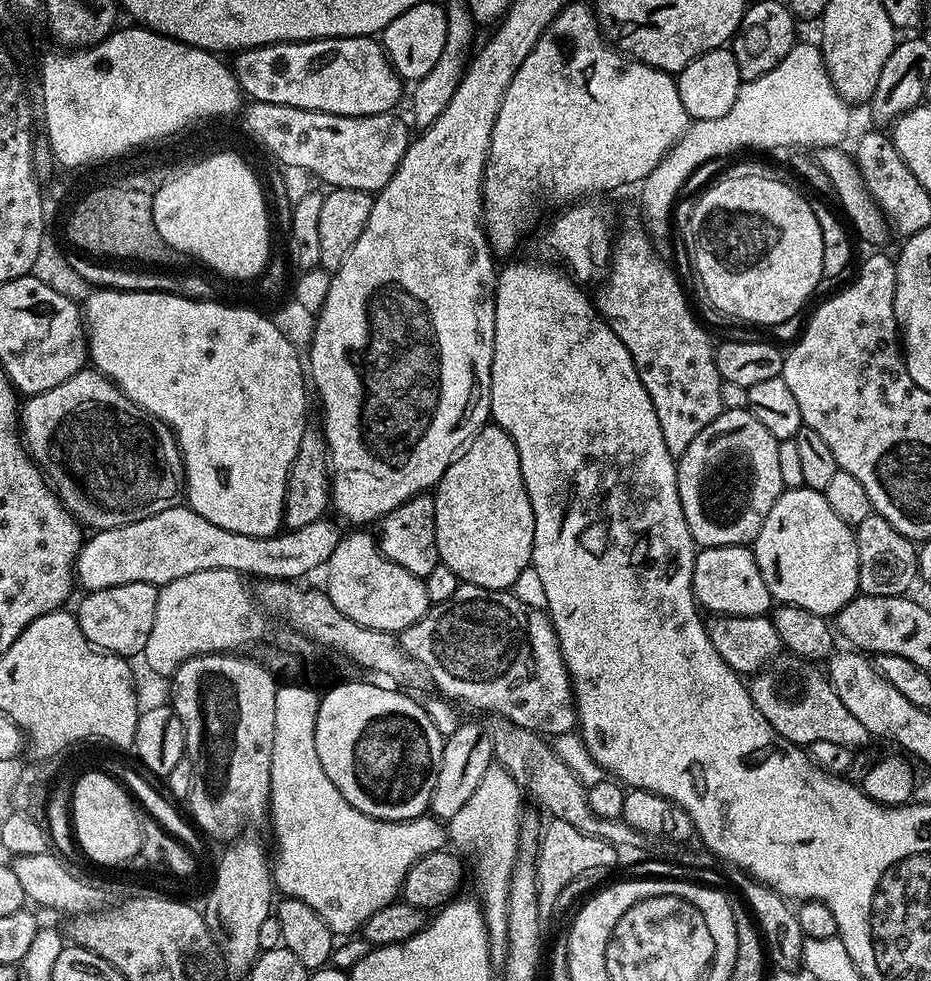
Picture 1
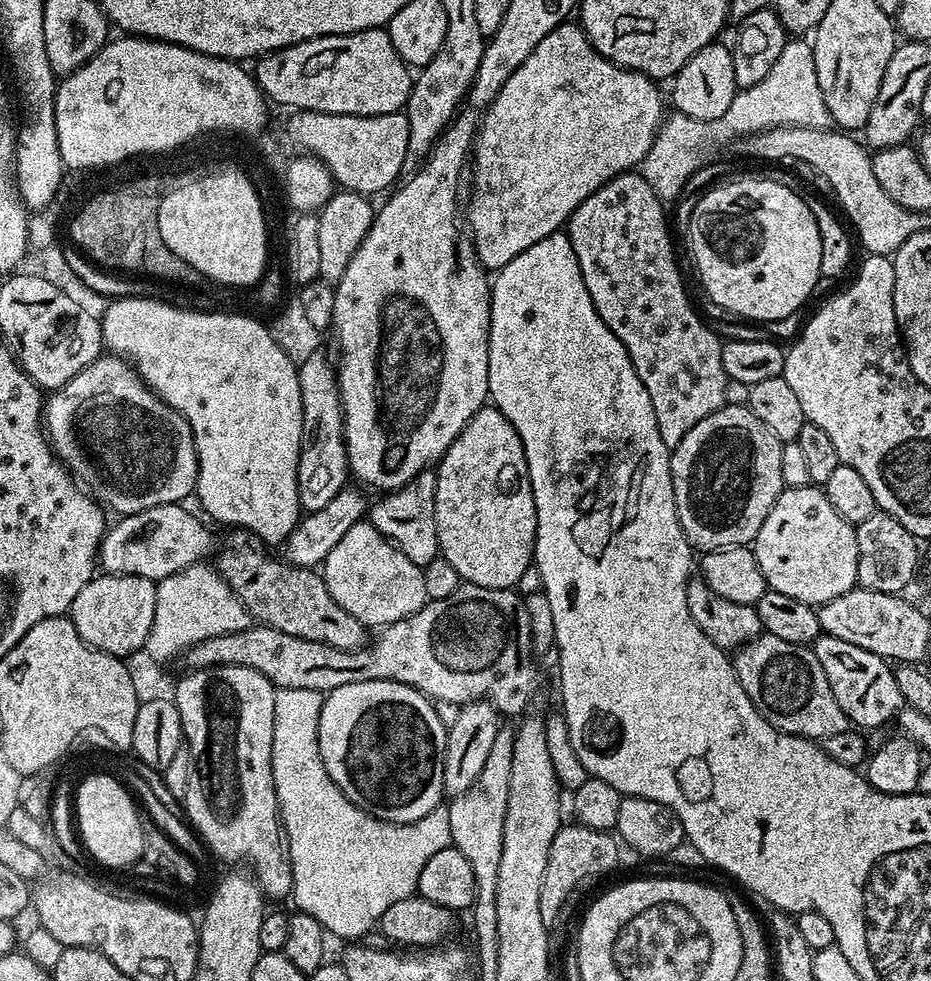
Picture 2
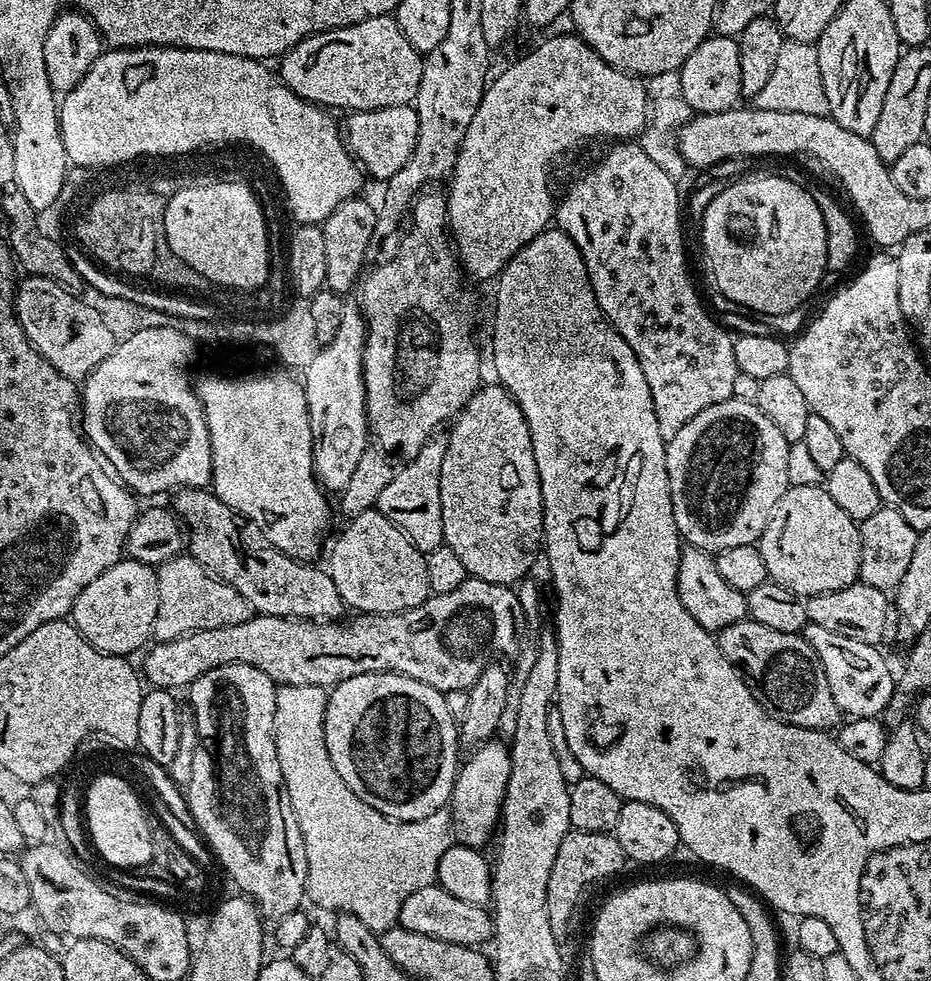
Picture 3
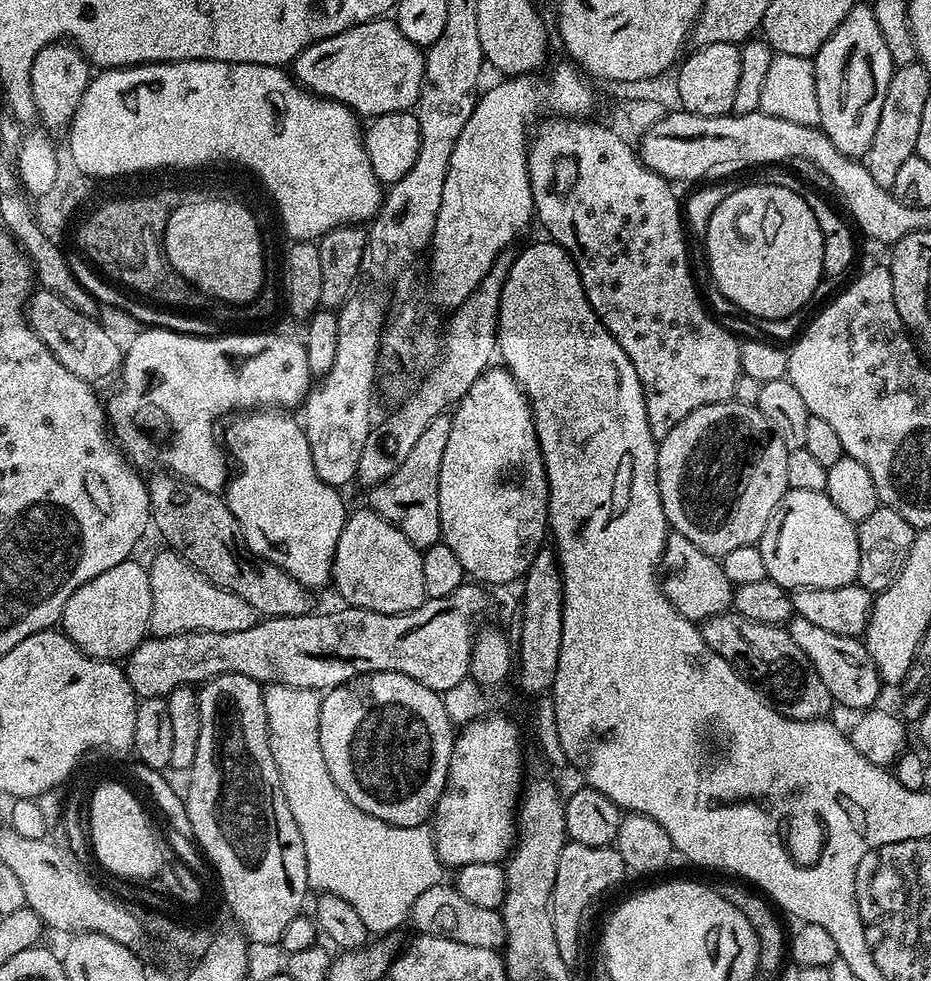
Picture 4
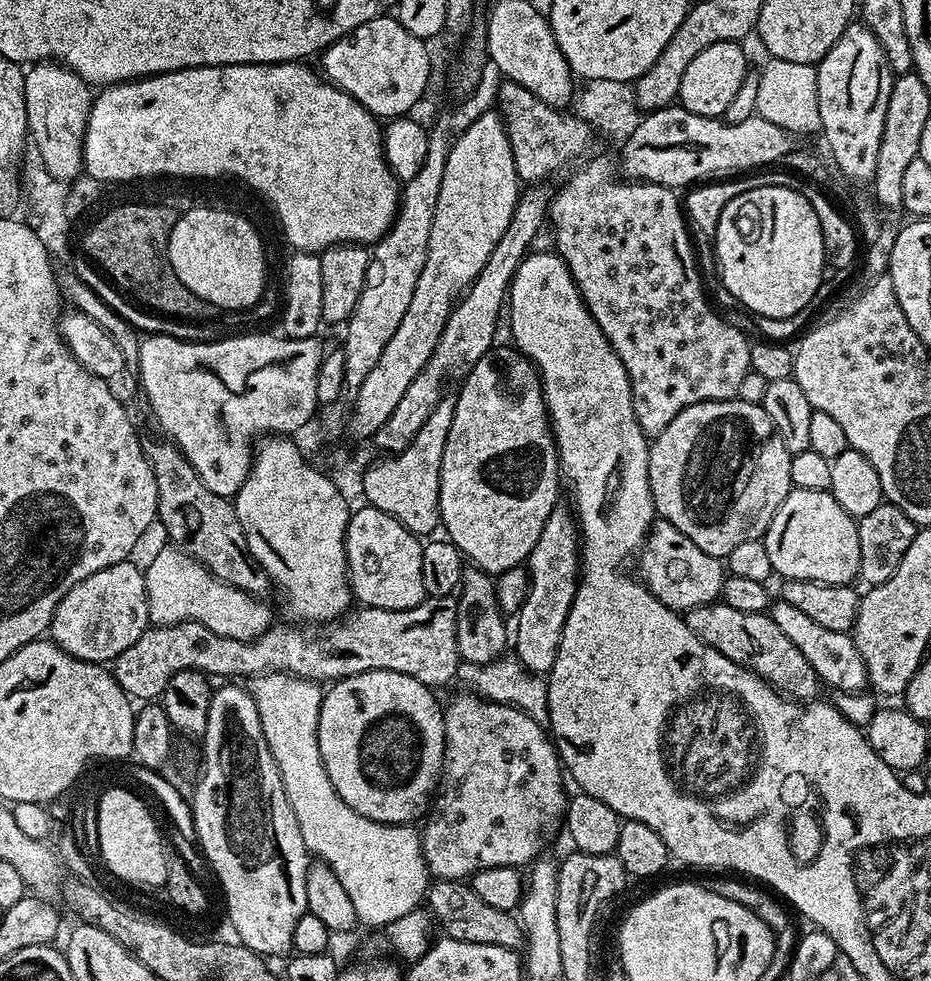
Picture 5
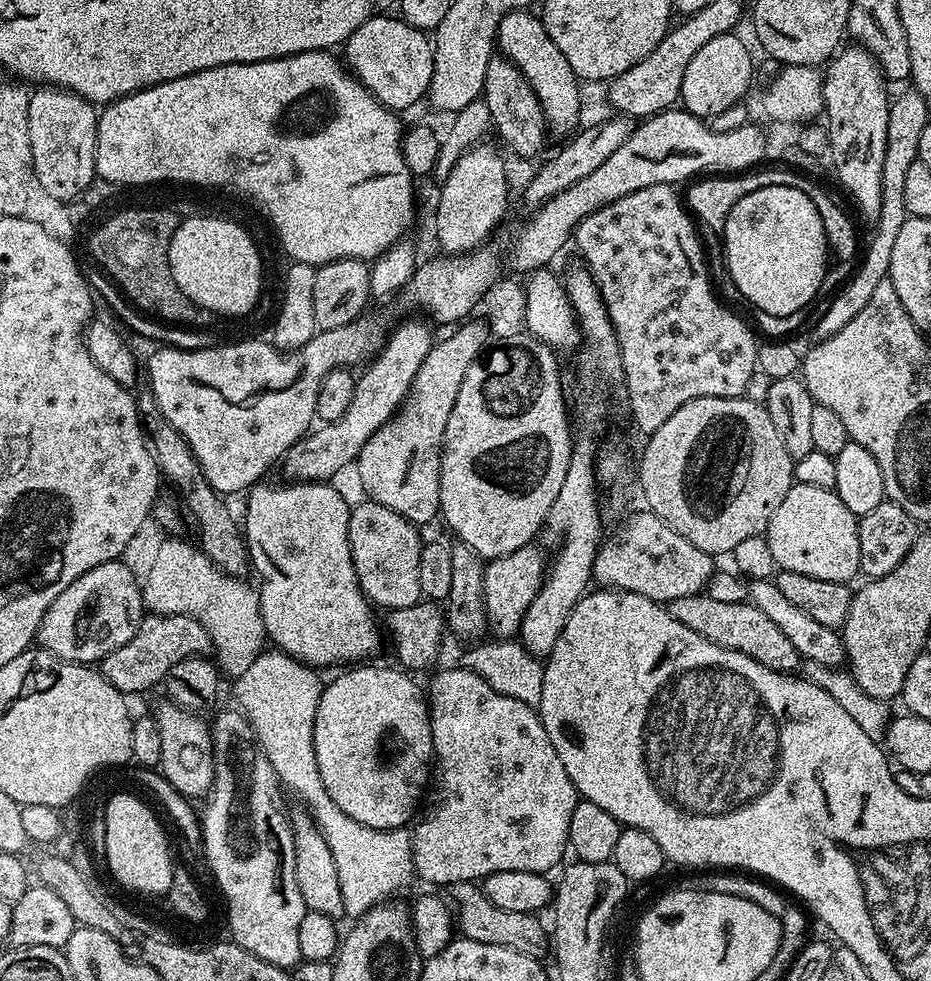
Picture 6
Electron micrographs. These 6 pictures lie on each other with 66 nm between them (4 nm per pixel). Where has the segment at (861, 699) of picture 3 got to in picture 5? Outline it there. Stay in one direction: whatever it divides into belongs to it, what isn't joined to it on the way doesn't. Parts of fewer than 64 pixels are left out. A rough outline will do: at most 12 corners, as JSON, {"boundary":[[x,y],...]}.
{"boundary":[[782,599],[774,626],[829,689],[863,692],[866,662],[848,632],[828,630]]}

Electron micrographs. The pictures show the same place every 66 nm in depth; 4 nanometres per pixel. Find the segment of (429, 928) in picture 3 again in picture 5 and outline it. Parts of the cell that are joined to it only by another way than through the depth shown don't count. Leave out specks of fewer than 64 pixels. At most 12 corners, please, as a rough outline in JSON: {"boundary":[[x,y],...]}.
{"boundary":[[433,879],[426,908],[445,937],[516,950],[520,921],[471,883]]}

